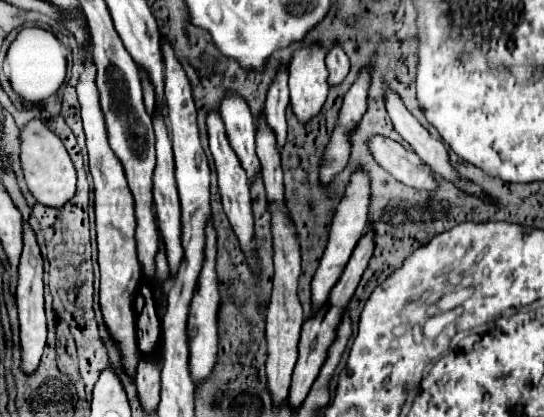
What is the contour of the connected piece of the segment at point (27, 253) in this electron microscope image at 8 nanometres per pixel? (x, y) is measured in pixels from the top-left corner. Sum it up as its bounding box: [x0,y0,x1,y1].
[16,220,46,372]

